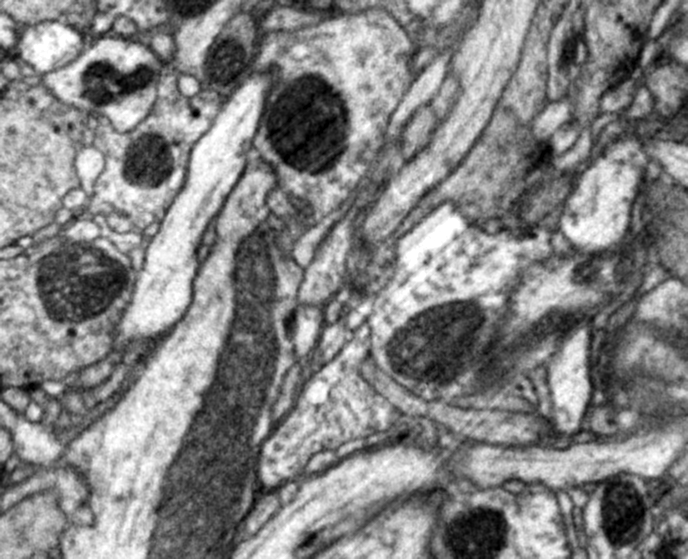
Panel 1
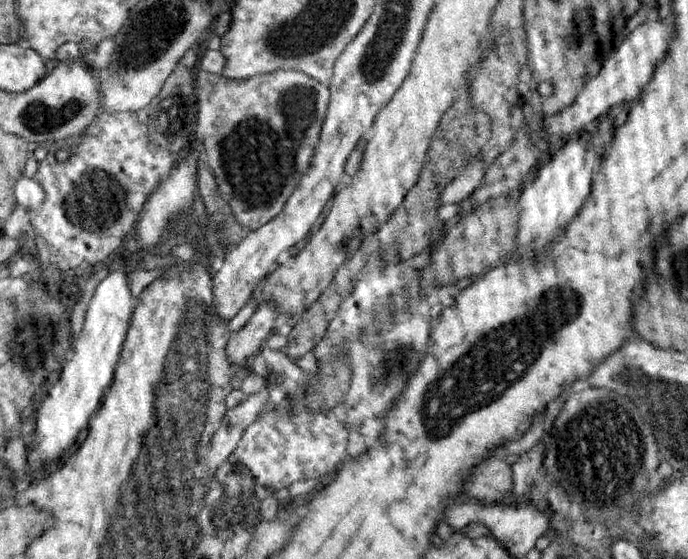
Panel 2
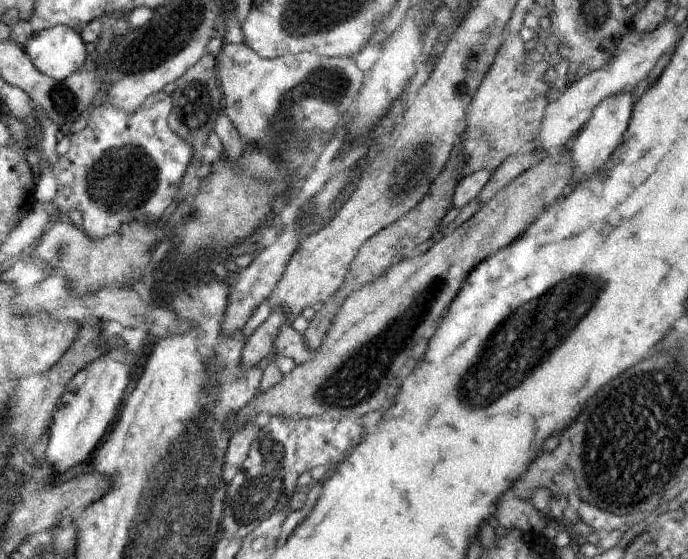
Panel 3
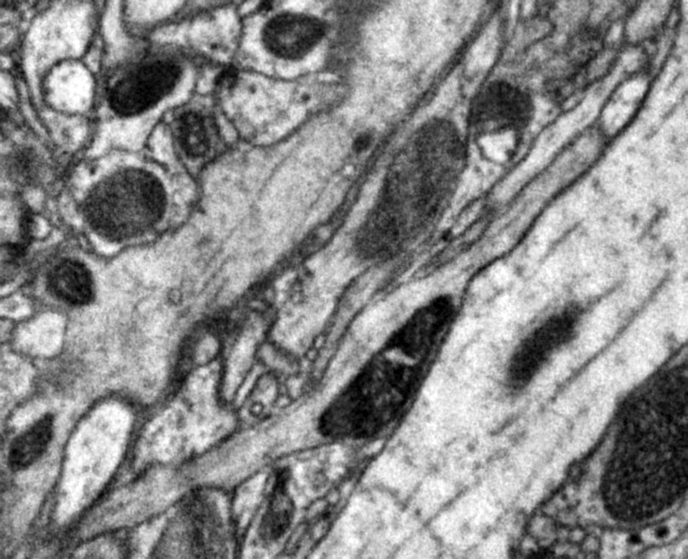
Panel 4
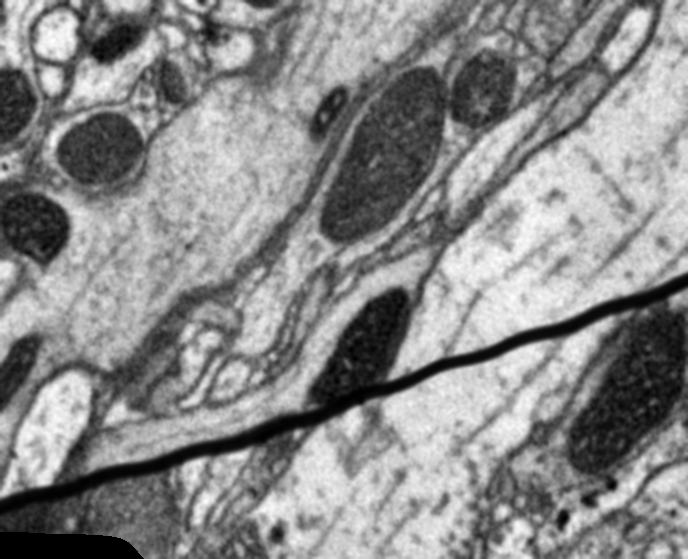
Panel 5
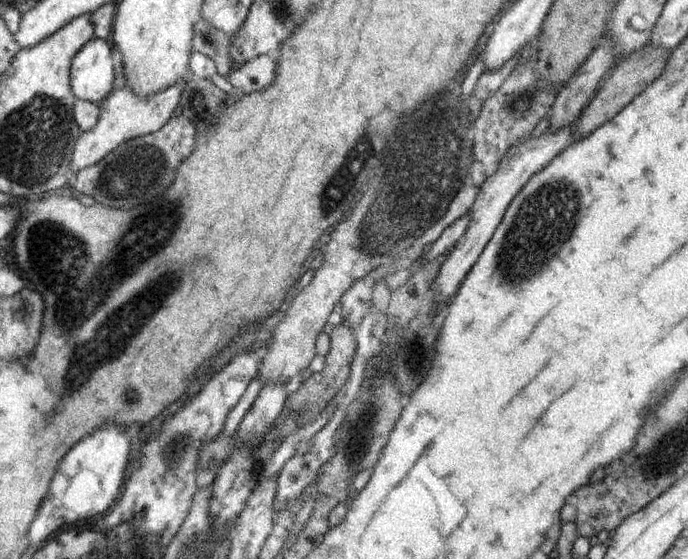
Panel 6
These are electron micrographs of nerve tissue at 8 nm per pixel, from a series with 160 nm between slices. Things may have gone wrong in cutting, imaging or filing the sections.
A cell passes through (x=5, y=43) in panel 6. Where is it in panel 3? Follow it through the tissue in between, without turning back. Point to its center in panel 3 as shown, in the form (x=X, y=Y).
(x=65, y=101)

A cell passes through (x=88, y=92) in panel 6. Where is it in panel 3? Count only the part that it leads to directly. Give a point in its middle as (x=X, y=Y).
(x=58, y=52)

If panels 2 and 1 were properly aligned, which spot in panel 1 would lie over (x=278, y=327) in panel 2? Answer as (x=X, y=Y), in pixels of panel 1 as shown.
(x=334, y=295)

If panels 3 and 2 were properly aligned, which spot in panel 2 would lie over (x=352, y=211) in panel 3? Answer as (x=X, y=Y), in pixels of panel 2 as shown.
(x=324, y=230)

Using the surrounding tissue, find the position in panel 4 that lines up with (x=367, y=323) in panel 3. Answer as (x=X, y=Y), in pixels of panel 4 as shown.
(x=377, y=341)

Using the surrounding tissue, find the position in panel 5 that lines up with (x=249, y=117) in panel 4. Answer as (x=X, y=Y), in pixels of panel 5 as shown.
(x=229, y=68)

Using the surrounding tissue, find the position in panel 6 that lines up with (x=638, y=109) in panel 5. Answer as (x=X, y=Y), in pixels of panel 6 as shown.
(x=669, y=107)

